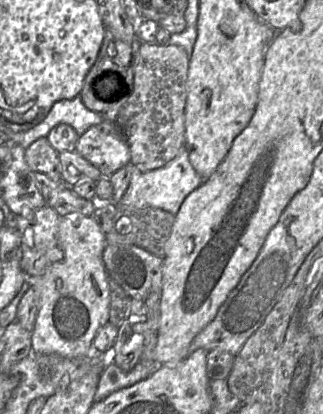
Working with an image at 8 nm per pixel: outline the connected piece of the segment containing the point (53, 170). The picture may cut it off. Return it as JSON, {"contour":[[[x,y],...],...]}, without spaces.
{"contour":[[[46,137],[35,141],[25,150],[25,161],[34,172],[45,174],[51,180],[62,180],[62,167],[59,152]]]}

